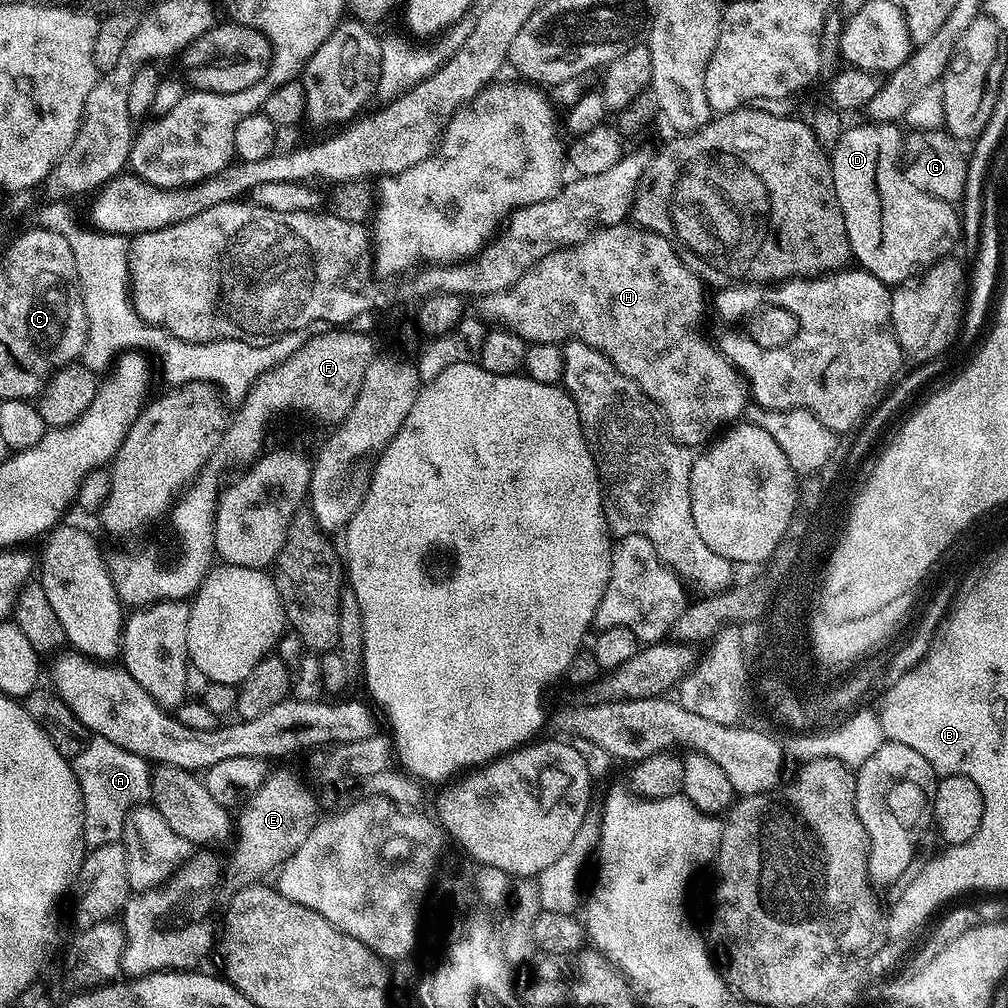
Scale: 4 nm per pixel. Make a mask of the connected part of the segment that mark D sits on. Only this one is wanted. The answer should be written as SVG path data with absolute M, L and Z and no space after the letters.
M867 122L868 124L856 124L845 127L842 138L838 140L838 146L830 150L830 163L832 165L832 177L834 178L834 190L838 198L838 206L842 210L842 218L846 222L846 234L848 241L852 247L852 256L857 260L859 267L863 271L874 274L874 278L878 278L884 284L889 286L899 286L905 282L911 281L913 278L919 277L928 271L933 264L937 264L939 260L951 257L952 252L957 250L961 243L961 213L957 211L951 204L947 204L944 200L934 198L930 194L926 194L922 190L918 190L918 186L914 186L914 182L908 180L908 173L902 167L902 157L904 154L905 133L900 133L895 123L881 124L879 122Z

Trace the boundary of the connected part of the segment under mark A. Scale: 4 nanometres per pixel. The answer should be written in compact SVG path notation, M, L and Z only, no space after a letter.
M92 736L88 745L70 762L78 778L84 807L84 846L91 850L123 841L129 816L152 798L152 773L149 761L106 742L106 738Z

